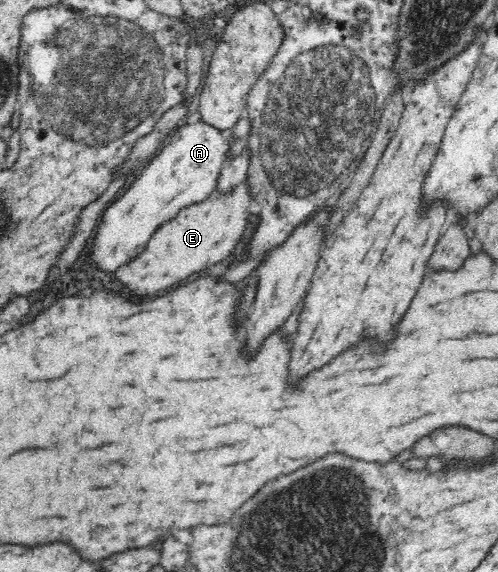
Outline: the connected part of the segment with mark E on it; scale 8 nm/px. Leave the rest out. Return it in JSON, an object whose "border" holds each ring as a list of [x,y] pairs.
{"border":[[[246,183],[234,187],[227,195],[214,190],[207,199],[181,209],[171,221],[164,223],[151,236],[145,253],[123,265],[115,273],[115,279],[135,297],[155,295],[157,291],[179,283],[187,275],[229,257],[229,253],[241,241],[249,219],[257,213],[259,205],[253,202]]]}

